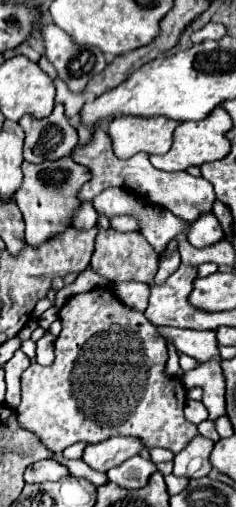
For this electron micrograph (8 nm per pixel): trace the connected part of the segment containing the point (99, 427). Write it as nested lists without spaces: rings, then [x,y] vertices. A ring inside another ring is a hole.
[[[94,288],[72,296],[60,308],[58,318],[62,332],[54,342],[54,364],[24,370],[21,403],[16,409],[20,426],[32,432],[50,452],[60,454],[74,442],[96,444],[112,436],[132,436],[146,448],[166,448],[178,454],[198,434],[182,412],[186,404],[184,384],[164,374],[166,342],[142,312],[120,304],[112,288]],[[96,334],[114,334],[114,342],[134,342],[136,338],[142,346],[124,346],[140,348],[136,352],[90,352],[88,342]]]

